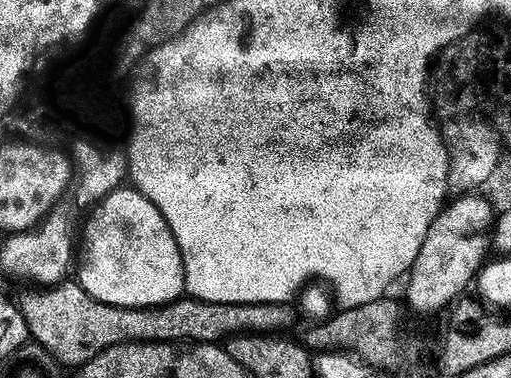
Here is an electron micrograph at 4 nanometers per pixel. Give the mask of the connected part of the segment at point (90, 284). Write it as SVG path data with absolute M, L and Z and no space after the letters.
M134 188L115 190L88 218L79 244L77 280L90 297L105 305L137 309L168 306L184 297L186 278L180 246L168 221L144 194Z

